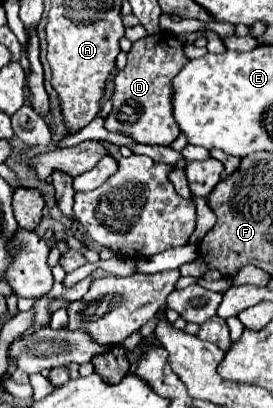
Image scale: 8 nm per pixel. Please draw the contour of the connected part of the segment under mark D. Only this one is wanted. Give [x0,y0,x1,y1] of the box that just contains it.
[105,32,189,146]

